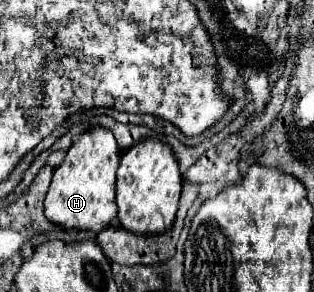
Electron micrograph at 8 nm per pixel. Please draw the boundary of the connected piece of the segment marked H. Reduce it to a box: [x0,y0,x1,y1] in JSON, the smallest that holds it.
[44,128,120,232]

